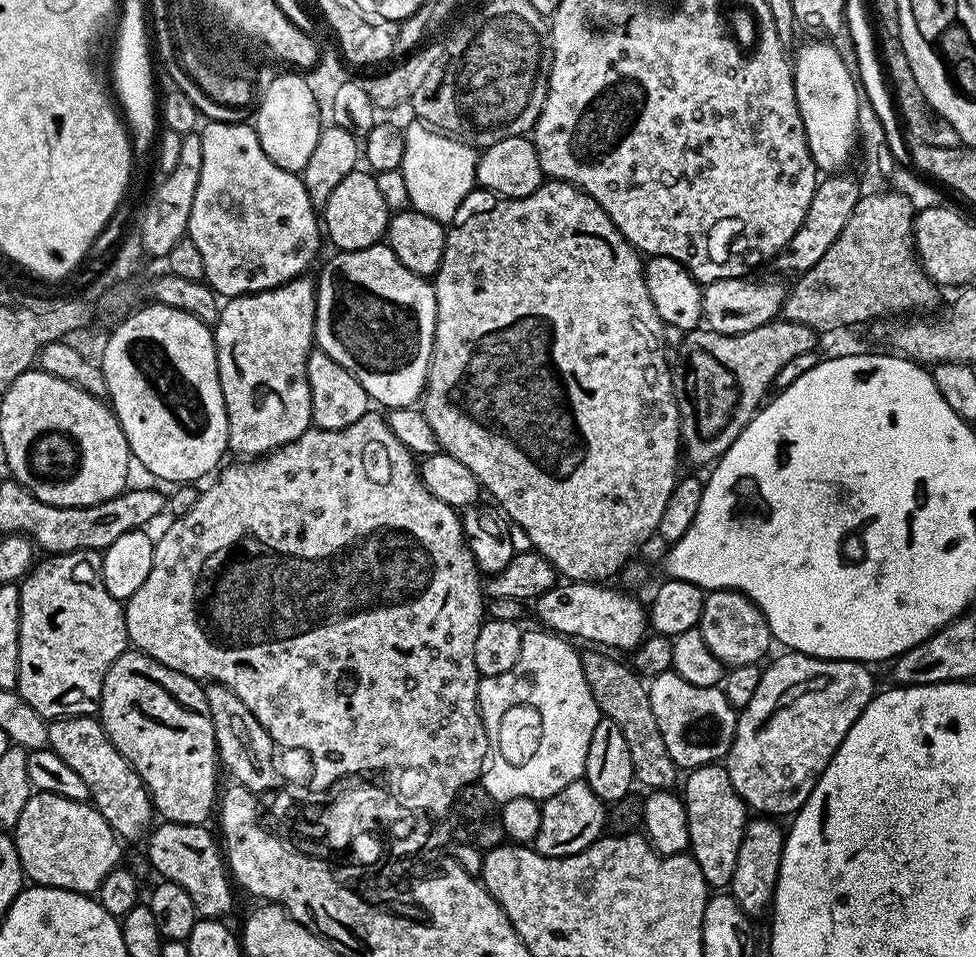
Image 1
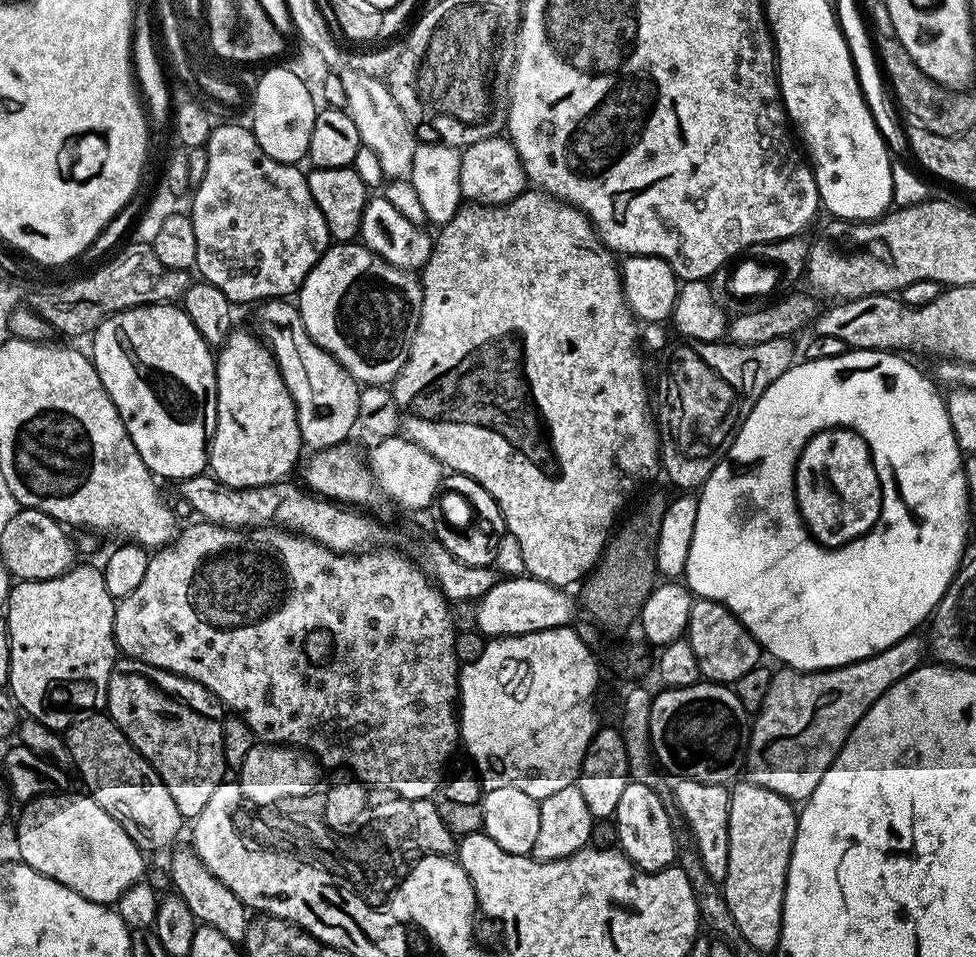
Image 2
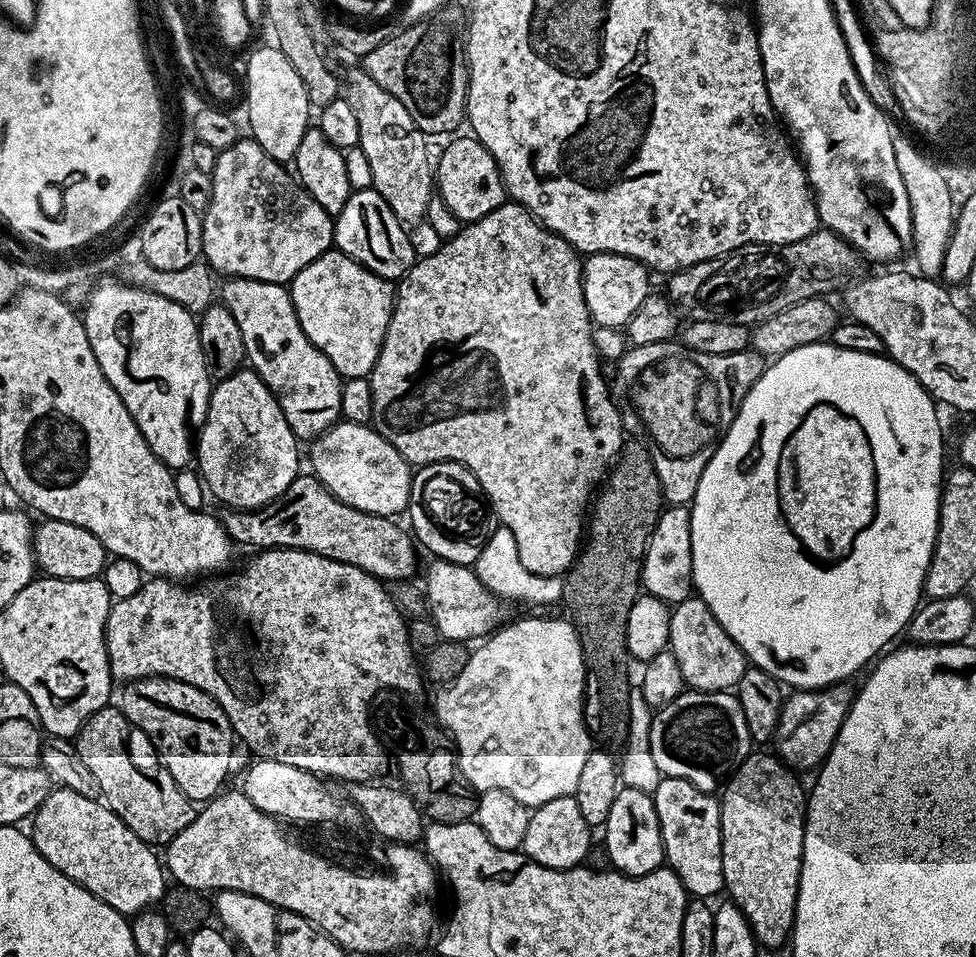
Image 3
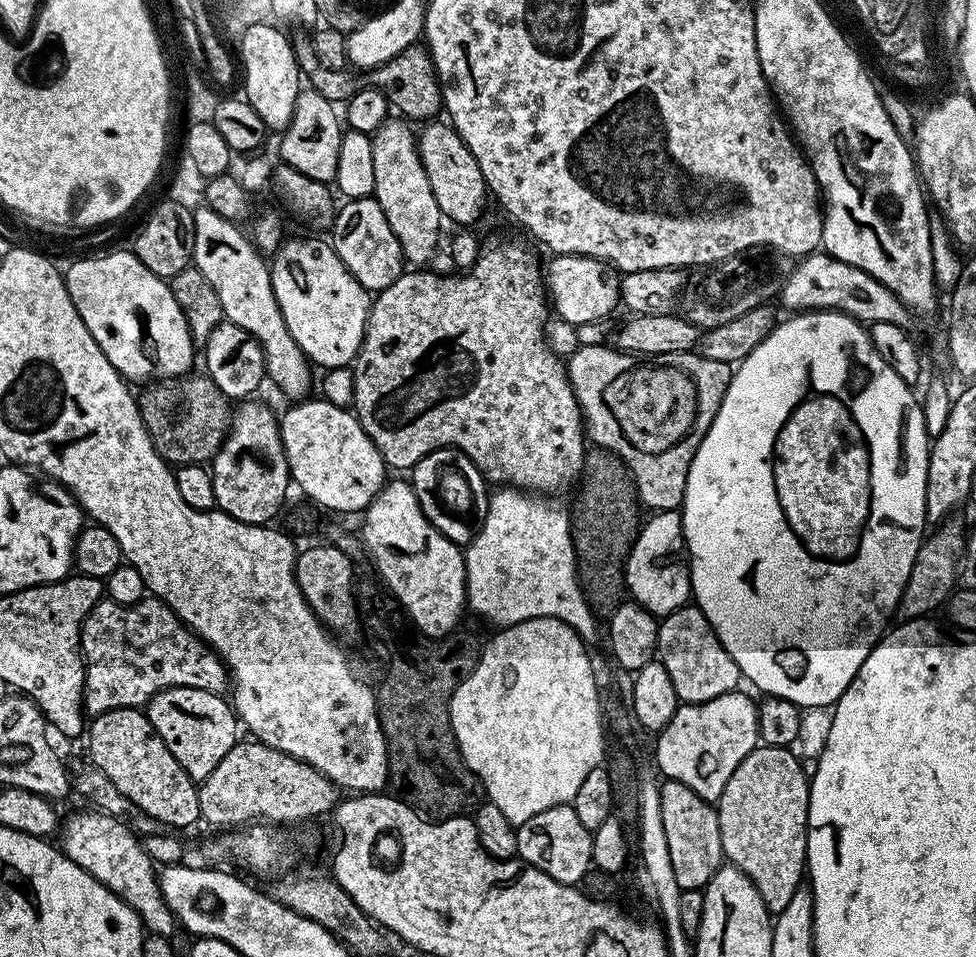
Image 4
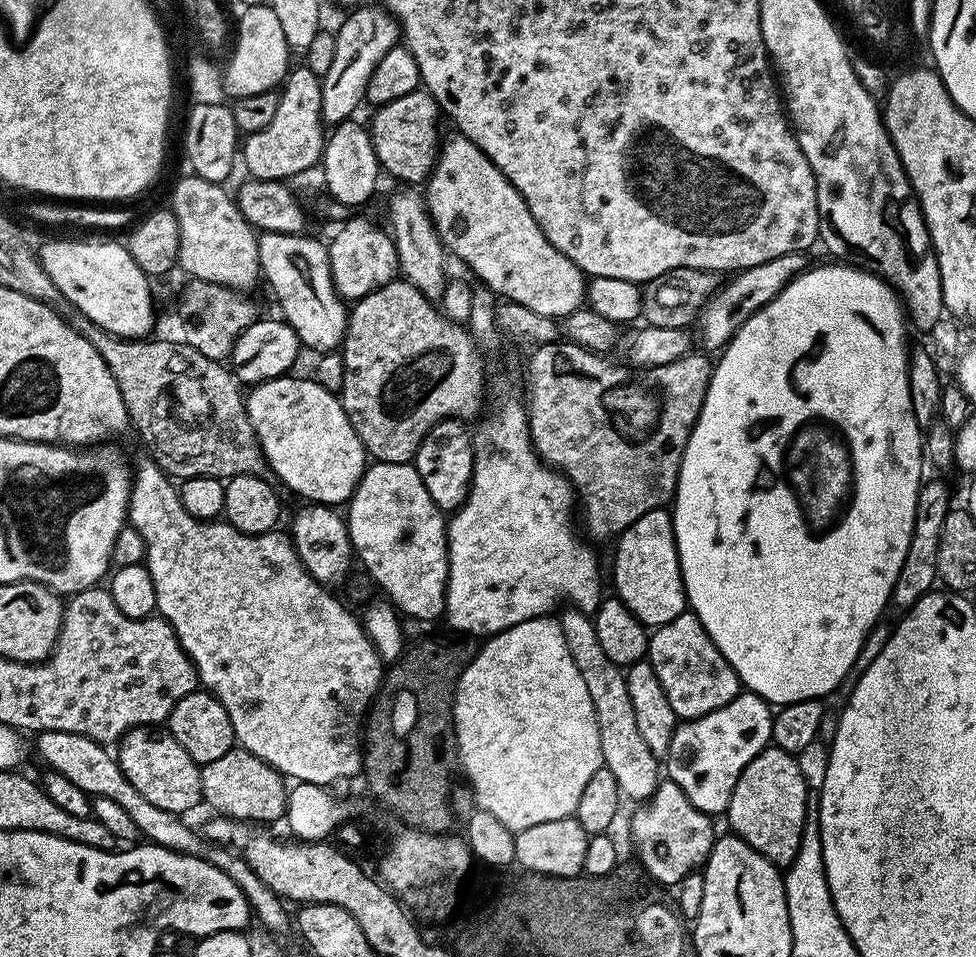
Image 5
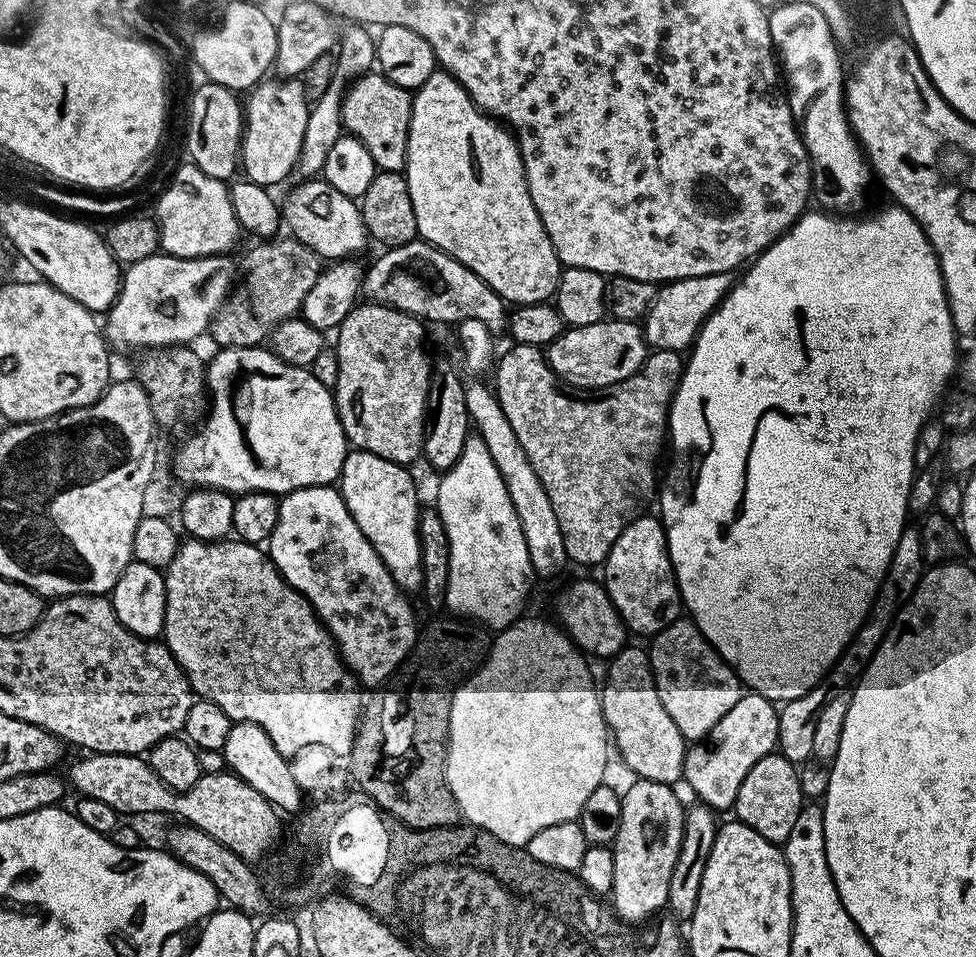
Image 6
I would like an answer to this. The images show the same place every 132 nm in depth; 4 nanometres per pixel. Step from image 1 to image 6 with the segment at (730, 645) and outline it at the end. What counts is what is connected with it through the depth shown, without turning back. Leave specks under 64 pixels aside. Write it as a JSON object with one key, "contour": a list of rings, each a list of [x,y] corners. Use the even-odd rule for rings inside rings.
{"contour":[[[677,618],[673,624],[651,637],[652,648],[647,649],[648,661],[652,667],[654,686],[658,690],[658,698],[662,698],[662,706],[666,706],[666,714],[670,714],[674,726],[682,730],[685,741],[699,742],[726,718],[727,712],[734,707],[742,695],[742,681],[736,675],[735,668],[723,659],[712,643],[704,637],[704,633],[688,618]]]}

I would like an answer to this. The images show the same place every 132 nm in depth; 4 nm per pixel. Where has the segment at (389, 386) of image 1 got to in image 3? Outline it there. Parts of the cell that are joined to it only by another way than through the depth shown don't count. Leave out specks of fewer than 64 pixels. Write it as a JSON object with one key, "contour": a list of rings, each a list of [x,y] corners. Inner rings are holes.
{"contour":[[[329,250],[290,281],[290,291],[306,338],[330,358],[341,377],[367,377],[376,365],[390,326],[393,285],[351,260],[346,253]]]}

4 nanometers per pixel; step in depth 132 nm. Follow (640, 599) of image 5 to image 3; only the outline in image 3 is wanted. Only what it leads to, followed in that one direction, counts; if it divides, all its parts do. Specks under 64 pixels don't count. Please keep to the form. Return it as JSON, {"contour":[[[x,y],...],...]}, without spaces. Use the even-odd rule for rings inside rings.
{"contour":[[[668,506],[663,509],[648,538],[648,549],[644,552],[644,569],[640,572],[642,588],[645,593],[659,600],[665,600],[669,606],[681,604],[693,595],[692,582],[692,514],[684,506]]]}

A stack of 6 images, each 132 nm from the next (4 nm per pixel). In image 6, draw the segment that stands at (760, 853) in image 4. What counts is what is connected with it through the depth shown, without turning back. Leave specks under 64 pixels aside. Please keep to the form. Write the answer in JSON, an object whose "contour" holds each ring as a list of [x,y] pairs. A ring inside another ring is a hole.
{"contour":[[[779,751],[758,758],[758,762],[750,766],[750,774],[742,778],[742,786],[738,786],[738,798],[734,805],[735,819],[750,826],[750,830],[758,830],[758,834],[762,834],[762,838],[771,844],[783,845],[790,838],[794,821],[806,803],[804,788],[796,772],[799,772],[797,765],[791,764]]]}

